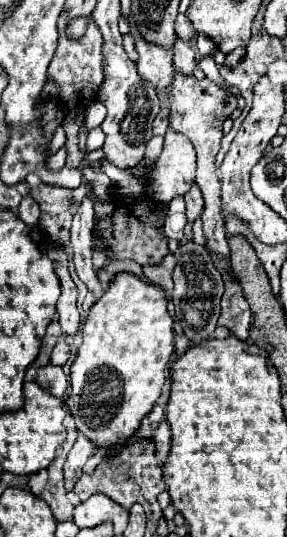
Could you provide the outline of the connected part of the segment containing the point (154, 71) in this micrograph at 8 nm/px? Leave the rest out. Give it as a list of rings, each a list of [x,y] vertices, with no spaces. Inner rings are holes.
[[[132,31],[136,37],[136,51],[138,51],[138,73],[144,81],[154,83],[156,89],[166,91],[174,81],[174,65],[172,65],[172,51],[164,47],[154,47],[146,43],[138,31]]]

